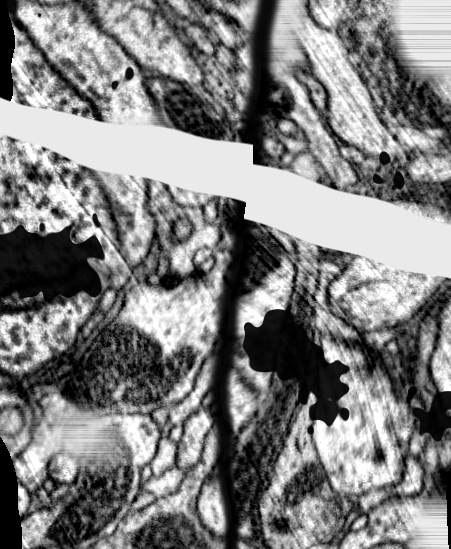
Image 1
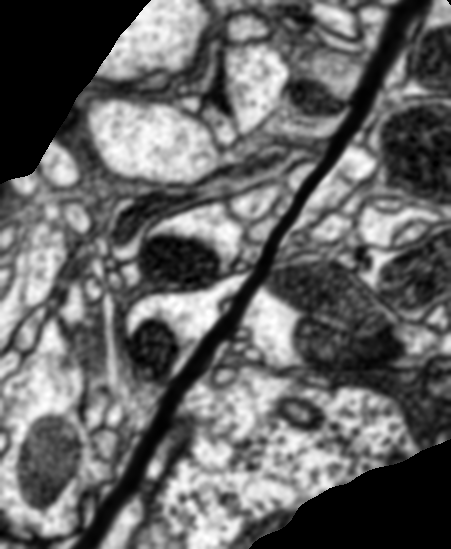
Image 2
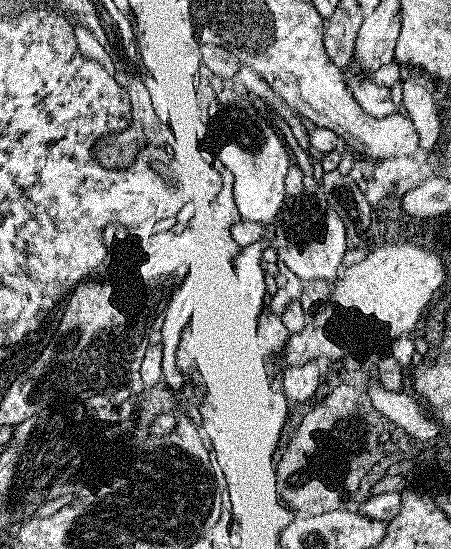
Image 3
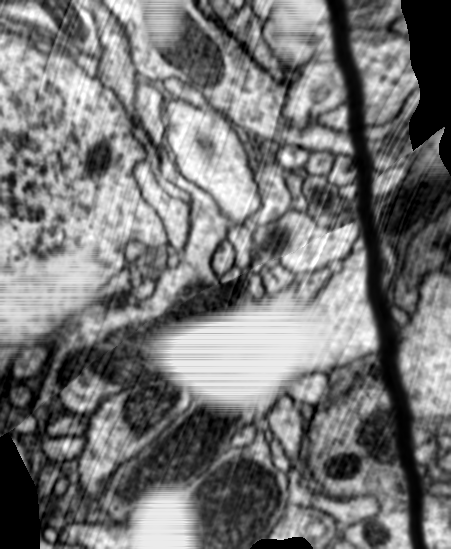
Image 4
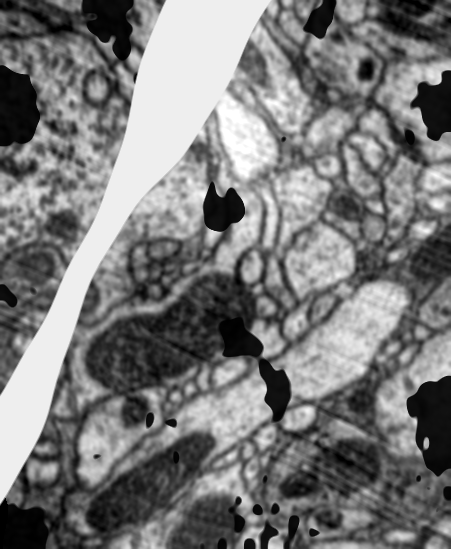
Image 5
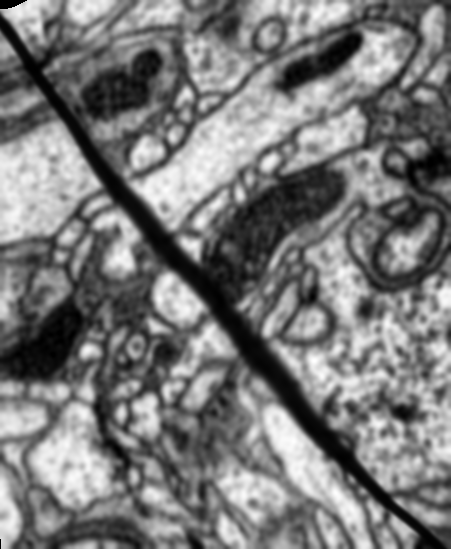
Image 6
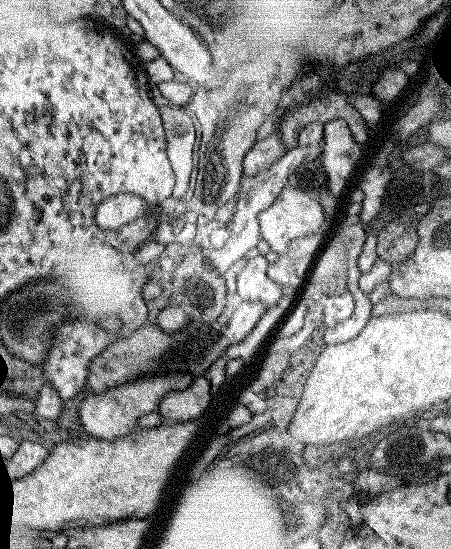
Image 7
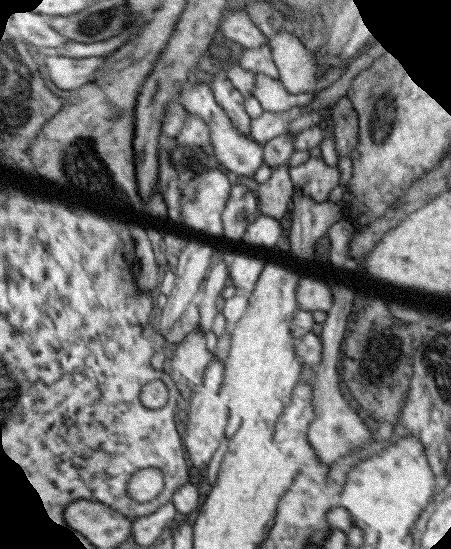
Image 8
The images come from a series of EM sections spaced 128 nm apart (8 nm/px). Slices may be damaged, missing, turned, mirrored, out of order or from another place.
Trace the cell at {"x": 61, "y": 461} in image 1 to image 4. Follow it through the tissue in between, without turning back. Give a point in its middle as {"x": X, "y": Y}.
{"x": 56, "y": 449}

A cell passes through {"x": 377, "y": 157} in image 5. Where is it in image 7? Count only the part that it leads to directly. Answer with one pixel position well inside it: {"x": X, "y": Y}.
{"x": 343, "y": 158}

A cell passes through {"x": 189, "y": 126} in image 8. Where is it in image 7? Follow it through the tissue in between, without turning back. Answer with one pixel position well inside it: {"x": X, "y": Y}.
{"x": 258, "y": 191}

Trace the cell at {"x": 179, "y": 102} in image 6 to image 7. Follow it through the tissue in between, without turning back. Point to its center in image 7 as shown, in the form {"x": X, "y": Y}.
{"x": 281, "y": 350}

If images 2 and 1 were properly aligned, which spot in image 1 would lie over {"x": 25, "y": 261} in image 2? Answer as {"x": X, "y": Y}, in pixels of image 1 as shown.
{"x": 361, "y": 97}

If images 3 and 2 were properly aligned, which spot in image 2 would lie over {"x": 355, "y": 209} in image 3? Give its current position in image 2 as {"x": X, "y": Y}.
{"x": 122, "y": 224}

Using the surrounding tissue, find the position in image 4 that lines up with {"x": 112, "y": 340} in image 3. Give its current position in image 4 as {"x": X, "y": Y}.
{"x": 181, "y": 318}

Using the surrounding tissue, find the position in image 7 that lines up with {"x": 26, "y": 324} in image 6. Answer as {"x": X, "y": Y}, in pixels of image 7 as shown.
{"x": 422, "y": 224}

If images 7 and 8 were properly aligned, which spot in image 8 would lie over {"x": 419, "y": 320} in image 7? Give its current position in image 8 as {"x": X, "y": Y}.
{"x": 413, "y": 205}

